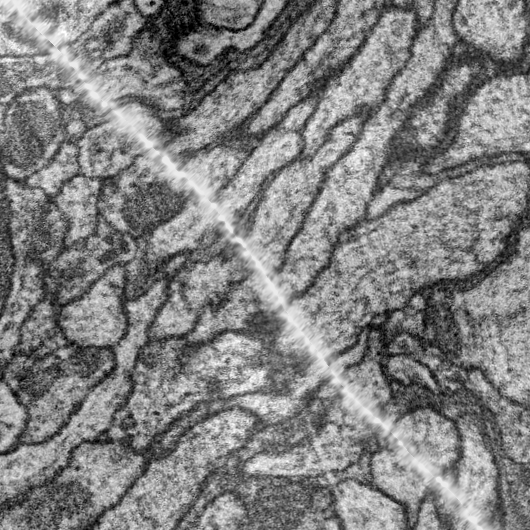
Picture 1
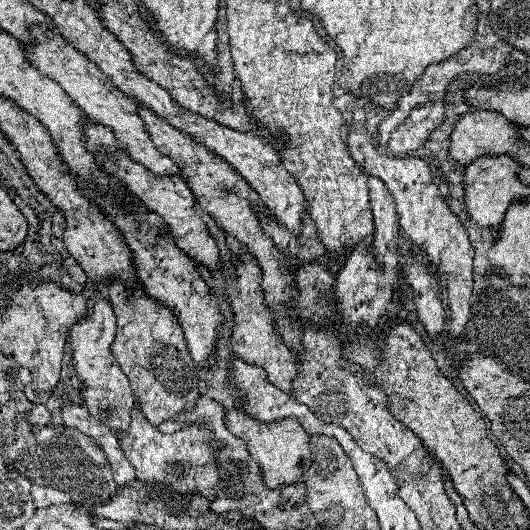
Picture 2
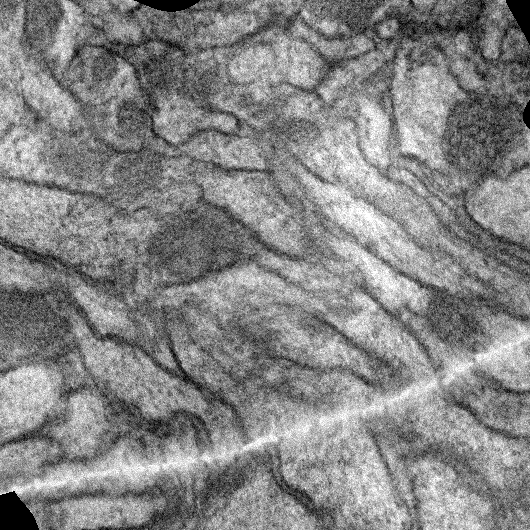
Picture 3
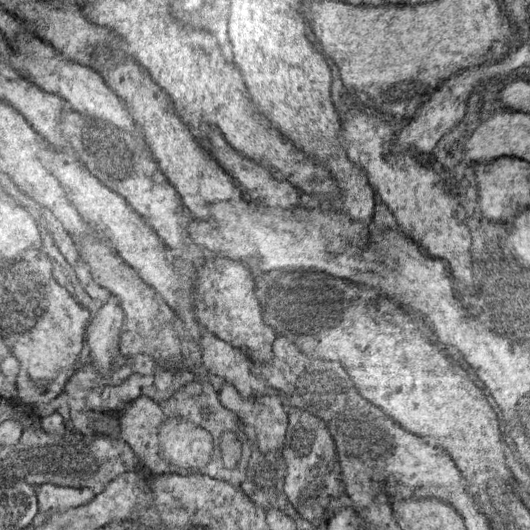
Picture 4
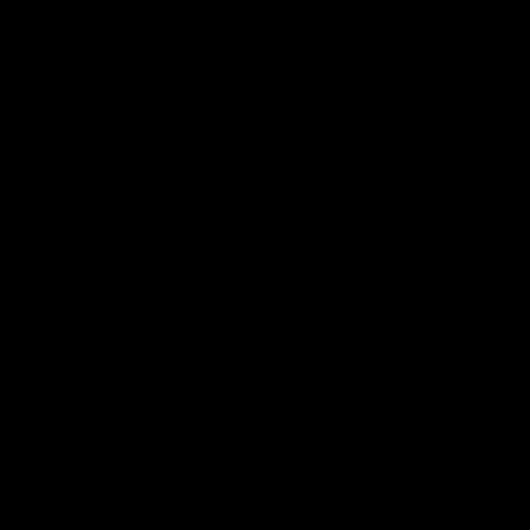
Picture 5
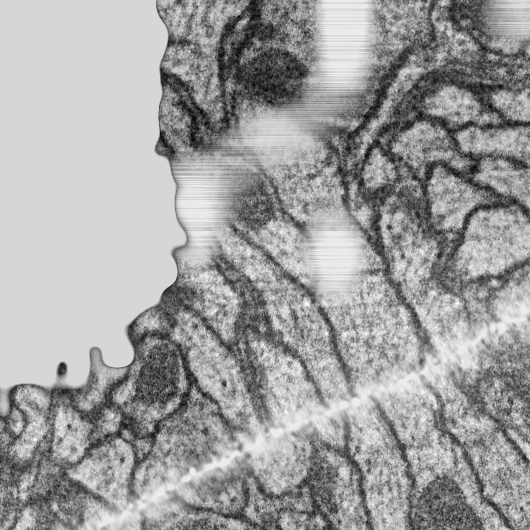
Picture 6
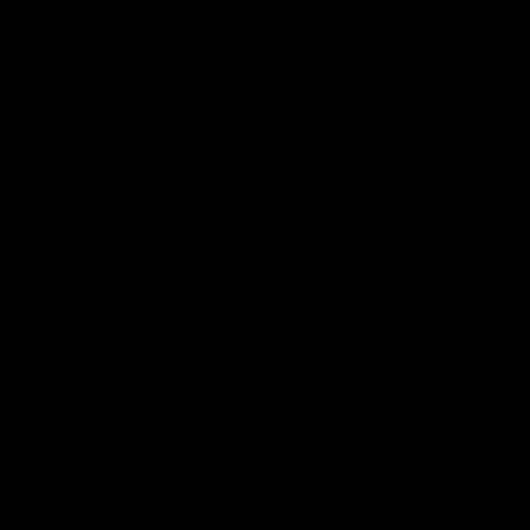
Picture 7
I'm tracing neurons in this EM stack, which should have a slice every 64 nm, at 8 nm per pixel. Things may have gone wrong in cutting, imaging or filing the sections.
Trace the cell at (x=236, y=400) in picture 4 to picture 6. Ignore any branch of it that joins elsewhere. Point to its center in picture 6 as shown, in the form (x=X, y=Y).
(x=281, y=455)

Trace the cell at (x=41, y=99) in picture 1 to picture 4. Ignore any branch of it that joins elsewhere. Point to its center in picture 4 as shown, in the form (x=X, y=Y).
(x=68, y=460)

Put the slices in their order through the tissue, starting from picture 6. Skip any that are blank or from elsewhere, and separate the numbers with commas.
6, 1, 2, 3, 4

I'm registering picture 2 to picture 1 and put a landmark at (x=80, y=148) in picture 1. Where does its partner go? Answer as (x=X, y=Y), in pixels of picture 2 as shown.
(x=97, y=423)

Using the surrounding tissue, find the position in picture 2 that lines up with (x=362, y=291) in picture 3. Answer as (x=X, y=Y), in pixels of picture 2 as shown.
(x=199, y=198)

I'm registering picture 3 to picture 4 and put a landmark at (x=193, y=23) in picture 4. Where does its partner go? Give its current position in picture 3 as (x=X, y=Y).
(x=426, y=461)

